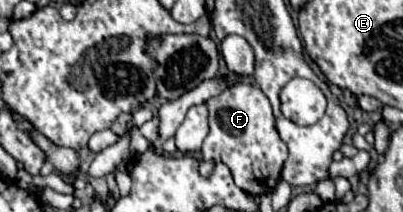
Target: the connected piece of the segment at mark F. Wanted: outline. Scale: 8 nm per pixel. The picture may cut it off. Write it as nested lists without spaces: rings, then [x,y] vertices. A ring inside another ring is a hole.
[[[238,82],[206,102],[210,112],[210,134],[202,144],[200,174],[210,176],[218,162],[224,162],[240,190],[250,196],[270,194],[288,158],[288,148],[274,128],[274,116],[264,92],[250,82]]]

